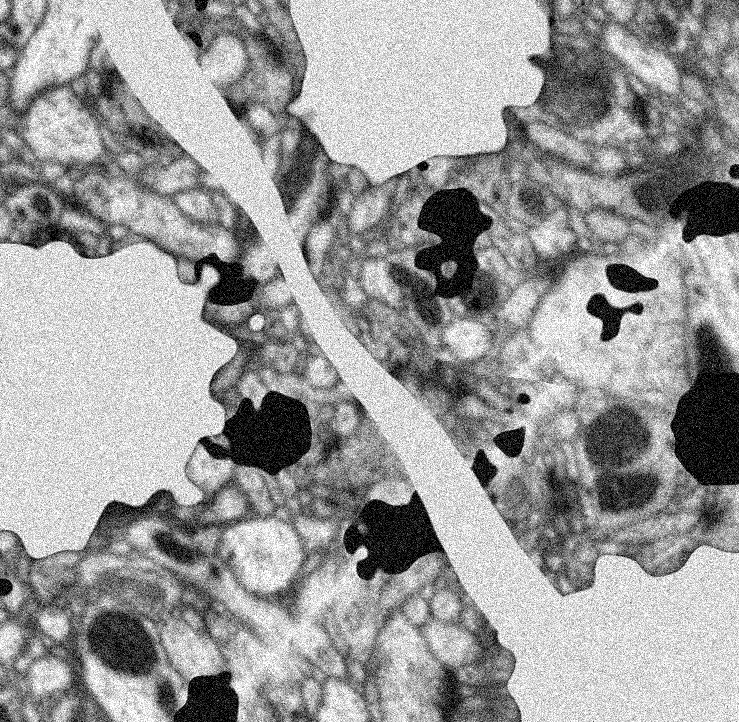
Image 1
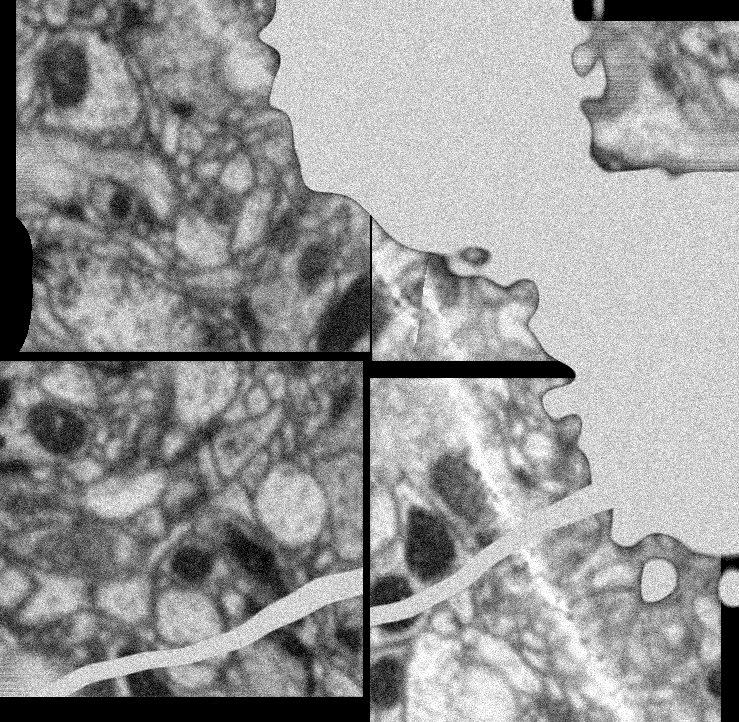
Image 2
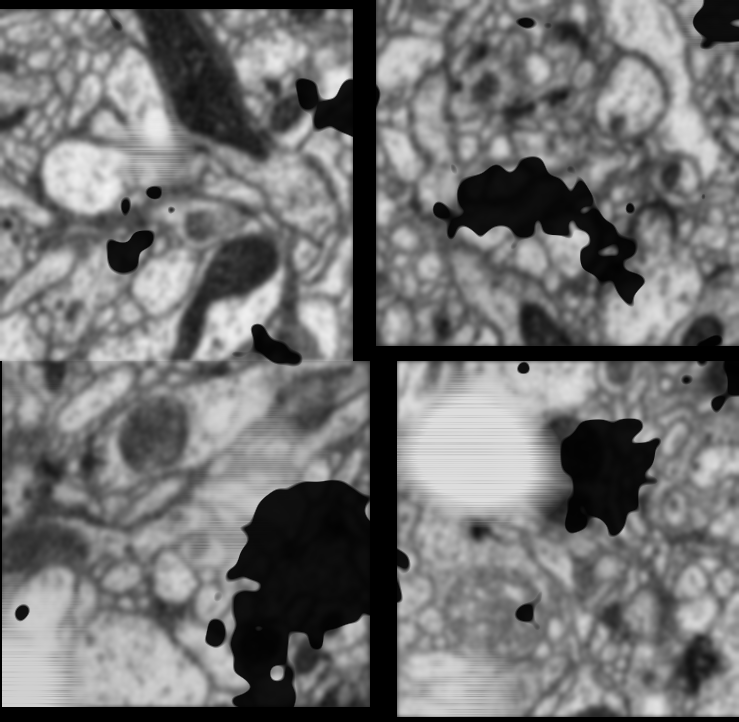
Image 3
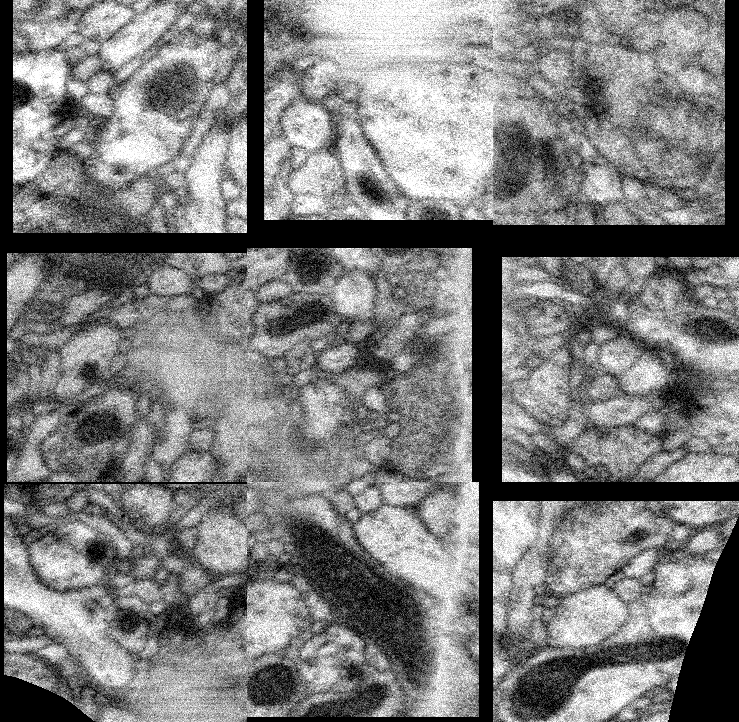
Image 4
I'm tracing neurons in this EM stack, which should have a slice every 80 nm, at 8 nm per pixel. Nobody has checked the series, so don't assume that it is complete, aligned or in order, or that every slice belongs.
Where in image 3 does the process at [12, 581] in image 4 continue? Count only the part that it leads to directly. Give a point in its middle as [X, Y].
[634, 17]

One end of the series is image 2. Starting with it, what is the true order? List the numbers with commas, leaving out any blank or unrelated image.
2, 1, 3, 4

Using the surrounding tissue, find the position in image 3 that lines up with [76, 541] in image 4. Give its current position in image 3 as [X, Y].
[609, 101]

